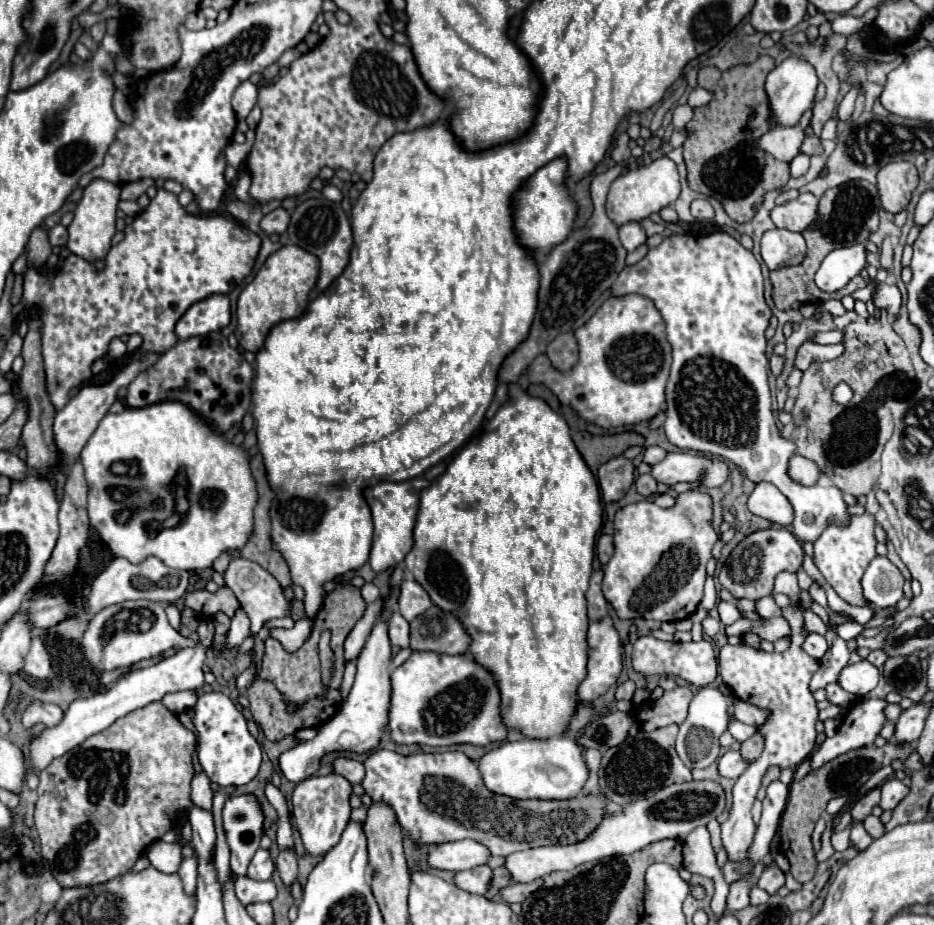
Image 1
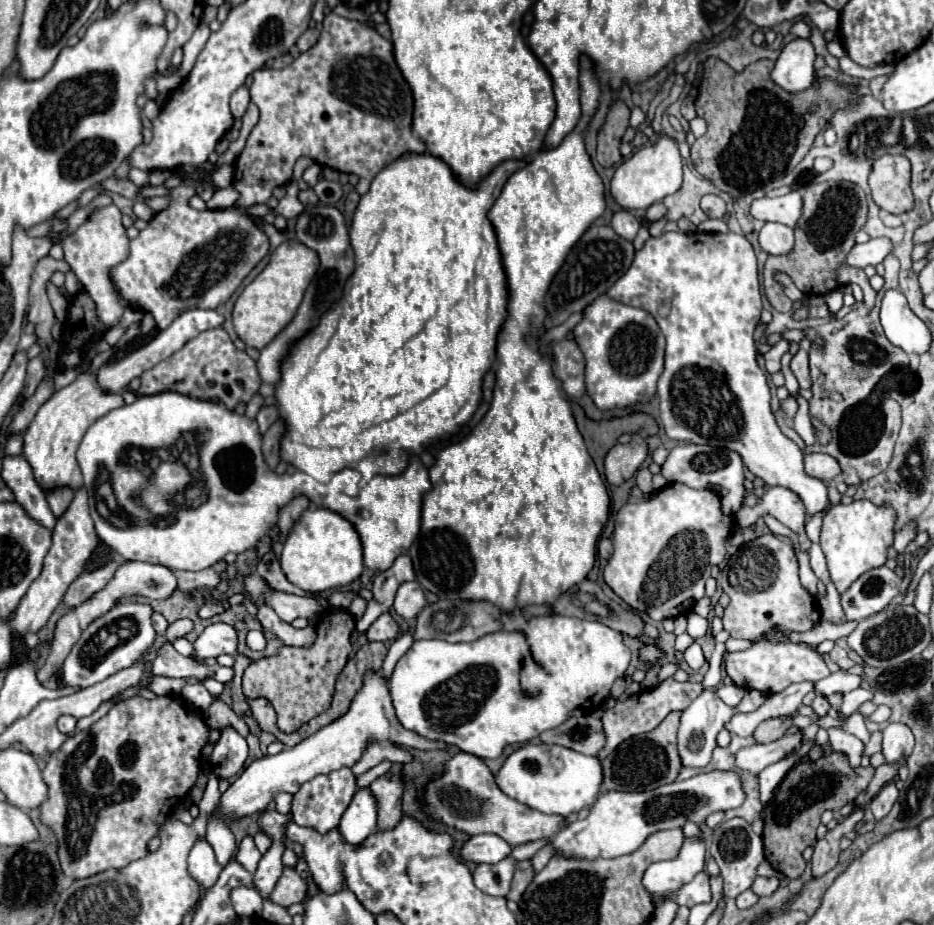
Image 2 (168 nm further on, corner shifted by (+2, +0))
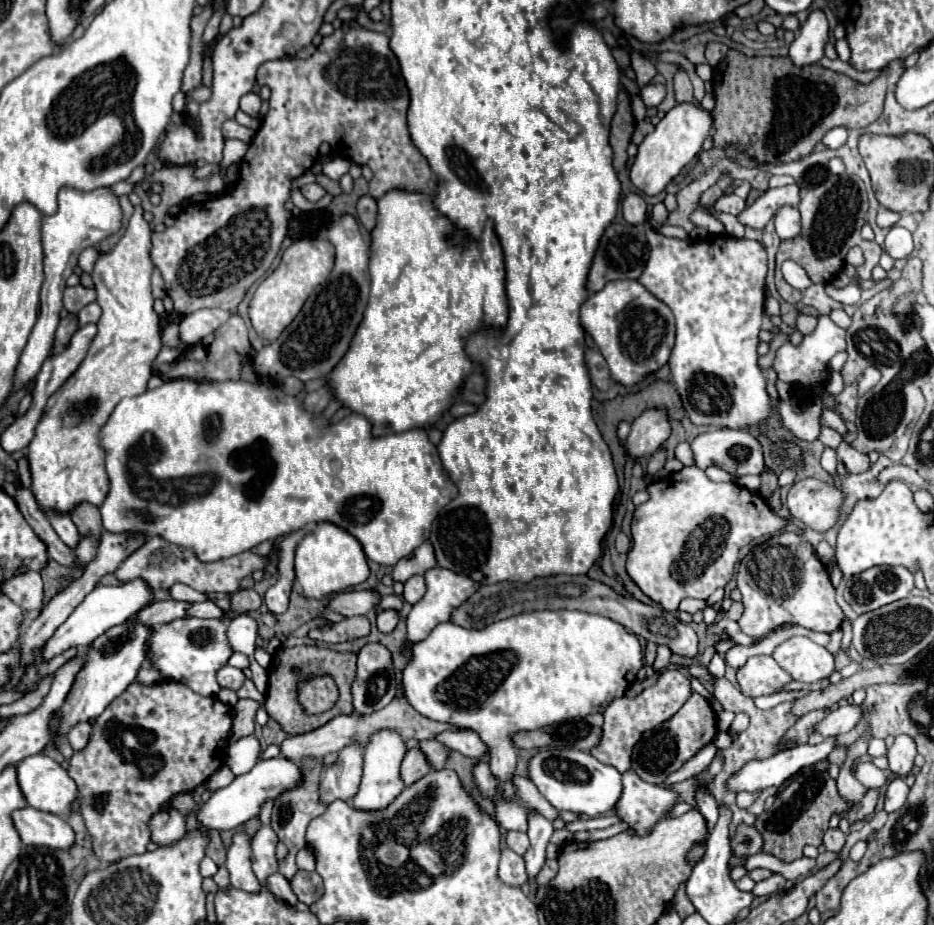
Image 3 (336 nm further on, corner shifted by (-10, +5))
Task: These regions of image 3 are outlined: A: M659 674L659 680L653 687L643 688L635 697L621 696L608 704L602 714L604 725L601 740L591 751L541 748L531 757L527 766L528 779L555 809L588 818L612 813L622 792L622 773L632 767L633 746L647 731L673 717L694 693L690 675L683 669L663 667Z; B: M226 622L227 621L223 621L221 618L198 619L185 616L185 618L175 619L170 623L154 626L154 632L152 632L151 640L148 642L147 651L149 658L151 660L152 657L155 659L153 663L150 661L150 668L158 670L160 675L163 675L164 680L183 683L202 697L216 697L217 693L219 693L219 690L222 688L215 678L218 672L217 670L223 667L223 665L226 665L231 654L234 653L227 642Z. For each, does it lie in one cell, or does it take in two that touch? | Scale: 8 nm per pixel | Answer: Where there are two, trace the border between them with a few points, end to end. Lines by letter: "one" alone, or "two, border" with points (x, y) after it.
A: two, border (590, 751), (602, 762), (611, 764), (621, 774)
B: one

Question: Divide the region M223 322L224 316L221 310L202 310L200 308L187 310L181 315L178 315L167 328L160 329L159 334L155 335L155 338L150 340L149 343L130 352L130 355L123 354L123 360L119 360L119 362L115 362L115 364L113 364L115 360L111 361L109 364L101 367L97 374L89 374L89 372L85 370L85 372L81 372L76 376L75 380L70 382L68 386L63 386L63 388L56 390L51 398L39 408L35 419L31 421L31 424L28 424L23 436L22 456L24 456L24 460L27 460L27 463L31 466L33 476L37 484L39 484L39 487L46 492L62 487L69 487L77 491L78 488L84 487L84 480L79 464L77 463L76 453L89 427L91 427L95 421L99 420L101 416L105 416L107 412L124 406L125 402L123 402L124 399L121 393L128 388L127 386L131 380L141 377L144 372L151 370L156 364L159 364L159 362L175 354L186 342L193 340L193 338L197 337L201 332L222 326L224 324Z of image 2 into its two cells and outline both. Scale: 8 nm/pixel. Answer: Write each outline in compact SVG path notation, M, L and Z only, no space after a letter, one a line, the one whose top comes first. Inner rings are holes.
M200 308L187 310L181 315L178 315L167 328L160 329L159 334L155 335L155 338L150 340L149 343L130 352L130 355L123 354L123 360L119 360L119 362L113 364L115 361L113 360L109 364L101 367L98 371L98 382L103 388L109 390L109 392L122 393L122 391L128 388L127 386L131 380L141 377L144 372L151 370L156 364L175 354L186 342L193 340L193 338L197 337L201 332L222 326L224 324L223 322L224 316L221 310L202 310Z
M87 370L75 377L68 386L56 390L51 398L39 408L35 419L28 424L23 436L22 456L33 471L35 481L44 491L69 487L74 491L84 487L84 480L76 453L87 430L105 416L107 412L124 406L119 392L109 392L98 382L98 373L89 374Z

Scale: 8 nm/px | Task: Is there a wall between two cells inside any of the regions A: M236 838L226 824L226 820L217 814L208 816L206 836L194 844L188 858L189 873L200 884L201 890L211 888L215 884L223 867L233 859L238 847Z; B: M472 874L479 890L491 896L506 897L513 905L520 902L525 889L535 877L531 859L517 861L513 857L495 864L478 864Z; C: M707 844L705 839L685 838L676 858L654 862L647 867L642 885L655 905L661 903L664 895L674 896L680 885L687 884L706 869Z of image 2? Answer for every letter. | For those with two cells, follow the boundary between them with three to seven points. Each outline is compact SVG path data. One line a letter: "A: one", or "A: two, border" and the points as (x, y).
A: two, border (203, 838), (210, 845), (216, 861), (222, 867)
B: two, border (518, 861), (513, 872), (510, 889), (506, 896)
C: one

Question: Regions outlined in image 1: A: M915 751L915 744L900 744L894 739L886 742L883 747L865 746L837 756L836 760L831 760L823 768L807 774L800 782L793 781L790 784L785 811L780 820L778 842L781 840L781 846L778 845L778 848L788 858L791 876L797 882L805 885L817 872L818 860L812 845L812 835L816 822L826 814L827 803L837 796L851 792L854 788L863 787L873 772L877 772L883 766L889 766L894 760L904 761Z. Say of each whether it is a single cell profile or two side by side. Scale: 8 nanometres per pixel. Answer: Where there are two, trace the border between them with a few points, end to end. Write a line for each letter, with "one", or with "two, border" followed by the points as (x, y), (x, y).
A: one

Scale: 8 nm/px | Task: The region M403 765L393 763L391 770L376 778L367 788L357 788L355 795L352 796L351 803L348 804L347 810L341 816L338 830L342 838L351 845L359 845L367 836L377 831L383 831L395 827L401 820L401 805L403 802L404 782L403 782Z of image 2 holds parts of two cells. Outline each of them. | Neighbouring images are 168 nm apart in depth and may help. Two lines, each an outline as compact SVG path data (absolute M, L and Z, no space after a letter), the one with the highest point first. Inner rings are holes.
M393 763L391 770L376 778L370 785L378 800L377 830L383 831L395 827L401 820L404 782L403 765Z
M370 787L357 788L351 803L341 816L338 830L351 845L359 845L371 833L377 832L378 800Z

